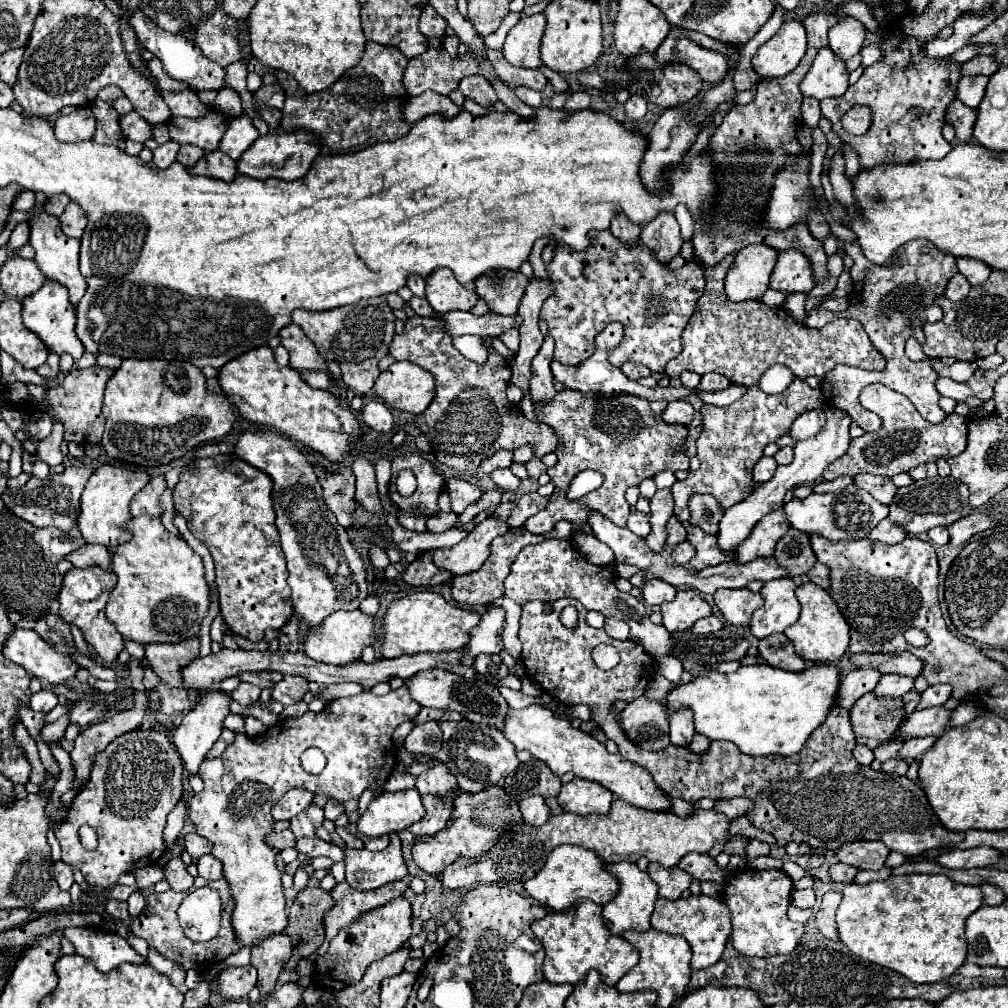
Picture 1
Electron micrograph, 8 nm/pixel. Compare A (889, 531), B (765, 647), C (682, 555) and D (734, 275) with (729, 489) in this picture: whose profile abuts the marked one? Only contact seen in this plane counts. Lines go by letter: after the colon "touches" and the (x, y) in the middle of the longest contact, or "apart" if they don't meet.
A: apart
B: apart
C: touches (694, 550)
D: apart

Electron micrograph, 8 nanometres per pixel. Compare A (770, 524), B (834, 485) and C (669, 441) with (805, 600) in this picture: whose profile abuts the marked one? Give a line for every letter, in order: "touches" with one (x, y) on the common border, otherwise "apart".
A: apart
B: apart
C: apart

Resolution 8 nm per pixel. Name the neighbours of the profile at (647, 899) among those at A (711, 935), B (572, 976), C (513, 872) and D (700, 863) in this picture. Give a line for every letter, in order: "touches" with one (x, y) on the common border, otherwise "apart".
A: touches (652, 911)
B: touches (606, 925)
C: touches (621, 861)
D: apart

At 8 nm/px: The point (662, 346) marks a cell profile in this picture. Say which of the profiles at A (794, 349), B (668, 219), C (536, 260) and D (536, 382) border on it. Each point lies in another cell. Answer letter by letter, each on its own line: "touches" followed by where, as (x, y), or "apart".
A: touches (689, 318)
B: touches (652, 250)
C: touches (547, 271)
D: touches (554, 345)

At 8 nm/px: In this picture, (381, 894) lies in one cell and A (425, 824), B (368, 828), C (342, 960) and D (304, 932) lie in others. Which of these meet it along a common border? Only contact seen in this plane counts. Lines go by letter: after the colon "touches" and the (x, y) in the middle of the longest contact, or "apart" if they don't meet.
A: apart
B: apart
C: touches (356, 919)
D: touches (322, 919)

